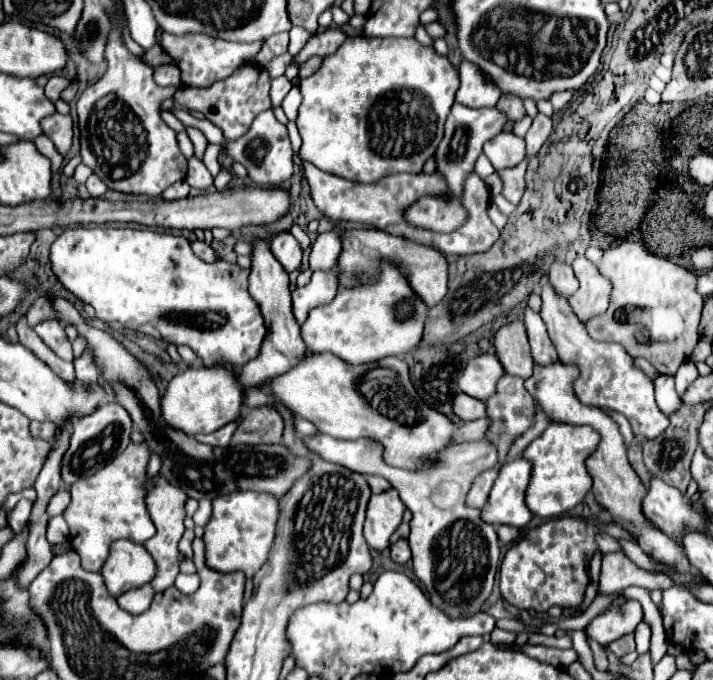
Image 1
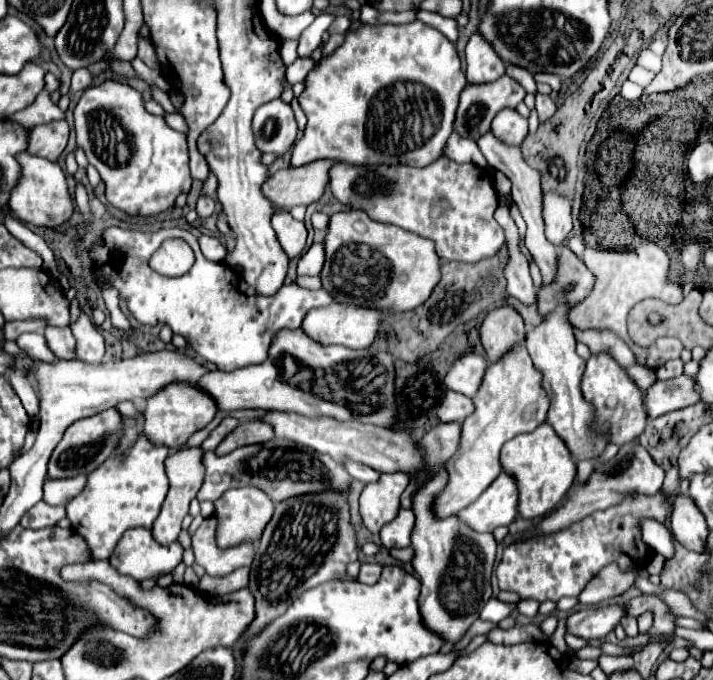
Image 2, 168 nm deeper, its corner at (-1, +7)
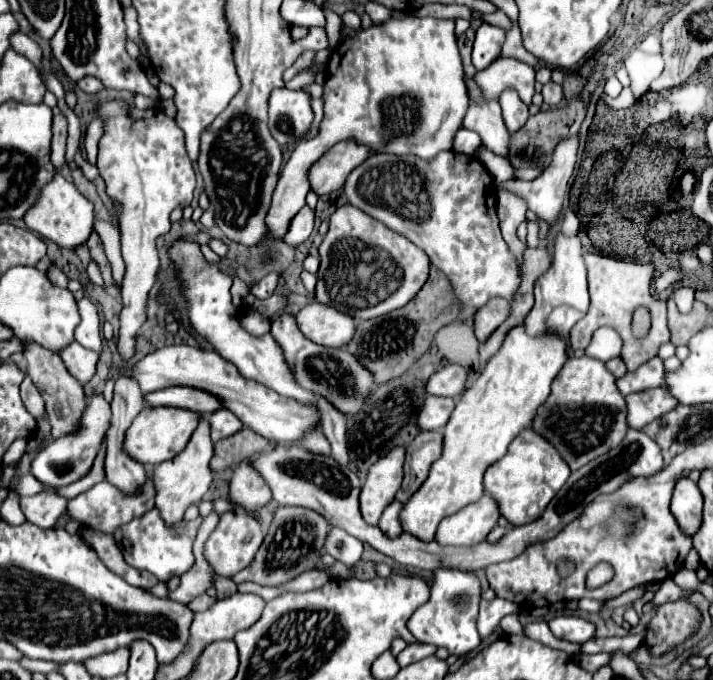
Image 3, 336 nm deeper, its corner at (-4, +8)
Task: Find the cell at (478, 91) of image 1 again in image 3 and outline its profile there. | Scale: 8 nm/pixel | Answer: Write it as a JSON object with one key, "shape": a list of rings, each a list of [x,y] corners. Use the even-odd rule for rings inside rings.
{"shape":[[[481,24],[473,44],[473,66],[485,70],[501,56],[501,46],[505,42],[505,32],[499,26]]]}

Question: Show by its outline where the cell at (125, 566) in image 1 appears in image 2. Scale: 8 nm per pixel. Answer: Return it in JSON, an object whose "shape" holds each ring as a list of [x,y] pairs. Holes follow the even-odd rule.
{"shape":[[[136,527],[136,529],[128,529],[122,535],[122,539],[114,547],[114,553],[112,553],[112,557],[108,561],[122,575],[130,575],[136,581],[144,581],[144,579],[158,579],[160,575],[172,573],[176,569],[176,565],[182,563],[182,553],[184,553],[184,547],[178,541],[174,541],[170,545],[160,545],[160,543],[154,541],[150,529]]]}

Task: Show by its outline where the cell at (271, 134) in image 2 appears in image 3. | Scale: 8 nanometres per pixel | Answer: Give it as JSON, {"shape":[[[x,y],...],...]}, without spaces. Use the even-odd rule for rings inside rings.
{"shape":[[[275,88],[269,98],[269,132],[279,144],[299,138],[311,124],[313,112],[303,90]]]}

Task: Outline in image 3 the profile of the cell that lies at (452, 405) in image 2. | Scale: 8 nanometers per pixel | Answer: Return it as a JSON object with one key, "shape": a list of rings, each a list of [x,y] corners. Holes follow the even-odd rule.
{"shape":[[[427,396],[423,410],[419,410],[417,422],[421,430],[441,430],[455,410],[455,398],[445,396]]]}

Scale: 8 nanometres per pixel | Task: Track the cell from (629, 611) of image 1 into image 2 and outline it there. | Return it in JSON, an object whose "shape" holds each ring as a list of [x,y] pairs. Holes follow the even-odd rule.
{"shape":[[[610,605],[598,609],[582,609],[566,617],[566,633],[582,637],[582,639],[604,639],[620,619],[626,615],[626,607]]]}

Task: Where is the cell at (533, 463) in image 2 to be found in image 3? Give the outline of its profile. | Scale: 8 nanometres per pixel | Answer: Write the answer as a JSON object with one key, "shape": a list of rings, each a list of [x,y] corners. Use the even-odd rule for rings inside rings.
{"shape":[[[529,428],[529,430],[523,430],[523,434],[519,434],[511,442],[507,454],[499,462],[487,468],[483,484],[485,484],[485,492],[497,498],[501,514],[511,524],[521,526],[543,514],[543,510],[559,492],[559,488],[567,482],[569,474],[571,470],[567,462],[561,458],[561,454],[557,452],[557,448],[551,446],[547,438],[543,438],[541,434]]]}

